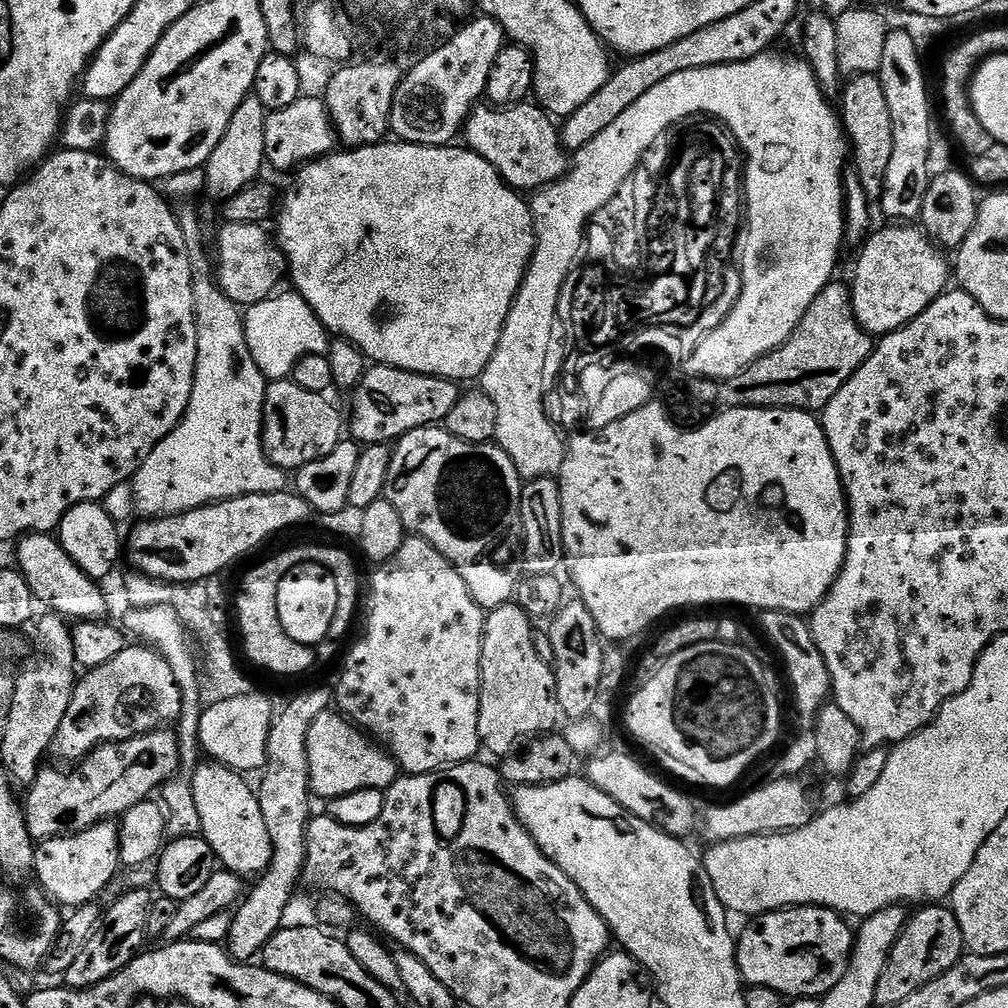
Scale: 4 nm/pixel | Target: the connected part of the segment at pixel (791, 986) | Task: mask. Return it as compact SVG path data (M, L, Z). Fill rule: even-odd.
M801 906L799 908L782 908L778 912L766 912L762 916L749 919L748 924L744 928L744 933L739 933L736 942L736 961L738 962L738 970L740 978L745 985L757 988L758 986L766 986L770 990L780 993L784 998L795 998L797 996L815 996L822 998L830 990L834 990L834 986L838 986L838 982L842 982L842 974L846 974L848 963L852 960L852 946L854 943L854 932L850 927L849 921L845 919L841 913L835 912L832 908L817 908L815 906Z

